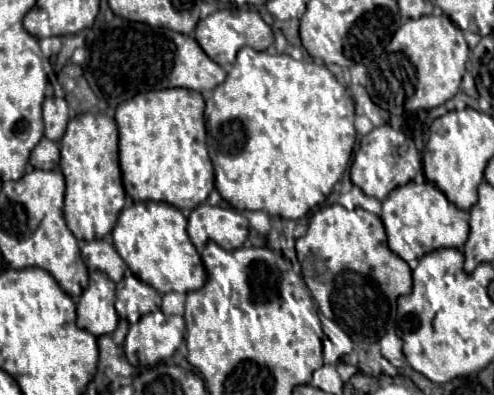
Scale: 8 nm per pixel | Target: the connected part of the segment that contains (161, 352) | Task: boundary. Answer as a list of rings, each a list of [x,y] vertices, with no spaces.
[[[155,310],[131,326],[125,340],[125,354],[133,366],[153,366],[171,358],[185,336],[183,316],[165,316]]]

